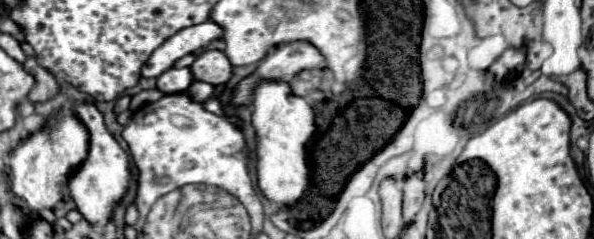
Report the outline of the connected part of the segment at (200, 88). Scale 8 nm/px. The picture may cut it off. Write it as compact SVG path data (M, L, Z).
M196 81L188 91L192 91L192 95L196 95L196 99L200 101L206 101L212 93L214 93L214 85L208 85L208 83L202 83L202 81Z

